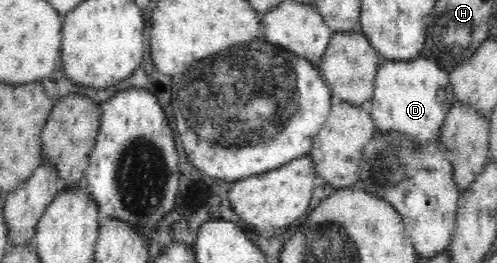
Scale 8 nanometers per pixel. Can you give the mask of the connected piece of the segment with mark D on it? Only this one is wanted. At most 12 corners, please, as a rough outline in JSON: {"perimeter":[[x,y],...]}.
{"perimeter":[[432,58],[382,60],[369,108],[416,148],[457,101]]}

